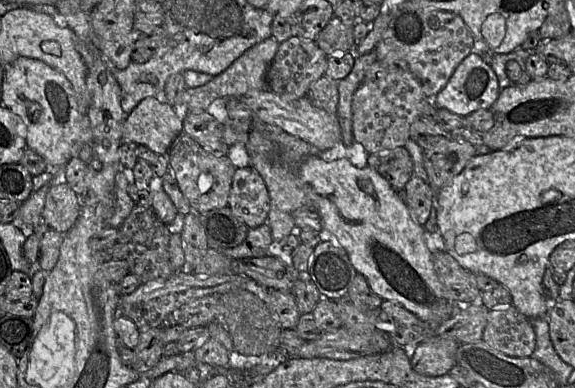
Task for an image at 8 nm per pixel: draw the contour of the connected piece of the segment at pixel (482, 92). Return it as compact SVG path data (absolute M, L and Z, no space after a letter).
M472 52L458 65L446 86L431 101L437 109L447 109L466 117L479 109L491 109L500 91L492 67L479 54Z

